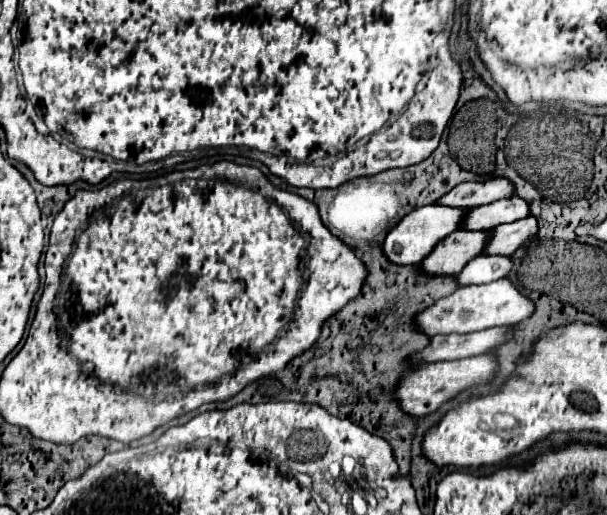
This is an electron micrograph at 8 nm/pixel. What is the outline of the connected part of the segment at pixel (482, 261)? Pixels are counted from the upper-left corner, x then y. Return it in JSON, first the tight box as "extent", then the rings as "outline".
{"extent":[454,255,512,287],"outline":[[[478,255],[474,259],[470,259],[464,269],[454,277],[462,287],[464,285],[480,285],[480,283],[492,283],[496,279],[502,279],[504,275],[508,275],[512,267],[510,257],[486,257],[486,255]]]}

